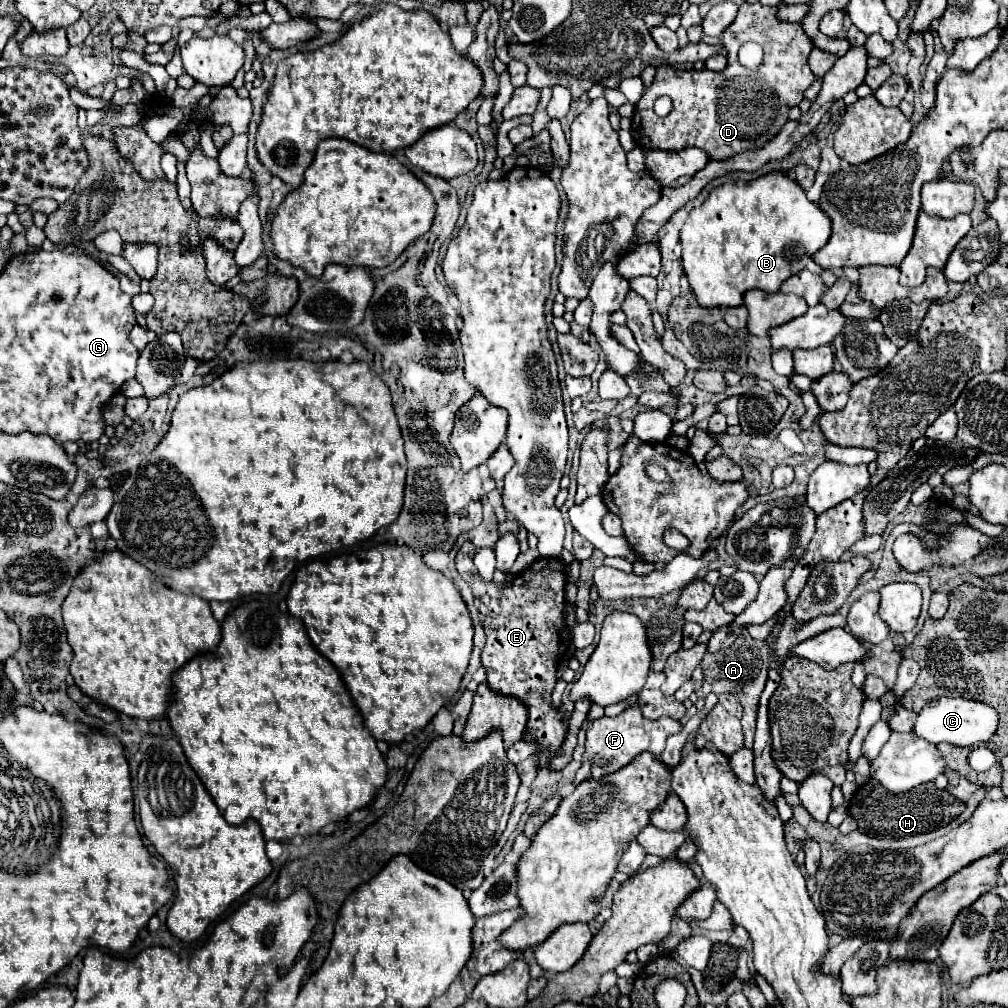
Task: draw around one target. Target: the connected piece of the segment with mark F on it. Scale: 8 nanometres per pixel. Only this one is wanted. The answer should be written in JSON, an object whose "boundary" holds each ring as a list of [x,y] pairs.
{"boundary":[[[635,706],[623,710],[621,714],[609,718],[601,716],[597,720],[587,720],[585,724],[587,730],[587,744],[585,744],[585,760],[593,760],[591,776],[601,778],[609,772],[615,772],[623,766],[627,766],[637,754],[641,752],[651,752],[655,756],[661,756],[665,748],[665,740],[671,734],[677,734],[681,730],[681,722],[673,718],[659,718],[659,720],[649,720],[641,714],[641,710]]]}

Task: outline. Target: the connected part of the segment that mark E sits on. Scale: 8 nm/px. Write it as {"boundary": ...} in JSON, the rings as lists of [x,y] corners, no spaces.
{"boundary":[[[465,540],[463,546],[457,552],[457,572],[461,574],[461,578],[471,586],[475,598],[480,601],[479,612],[482,616],[482,627],[485,632],[485,648],[483,648],[483,666],[487,668],[487,684],[493,692],[501,694],[501,696],[513,696],[519,702],[523,702],[527,706],[529,718],[527,718],[527,728],[525,728],[525,740],[533,740],[537,744],[537,758],[545,756],[549,764],[549,760],[559,752],[565,734],[567,734],[567,720],[561,716],[559,710],[553,708],[553,700],[551,700],[551,692],[555,688],[555,672],[557,672],[557,664],[559,660],[565,656],[565,652],[569,650],[569,628],[563,622],[563,608],[565,608],[565,584],[567,584],[567,570],[565,570],[565,562],[561,562],[559,558],[539,558],[531,564],[531,568],[523,570],[519,576],[515,576],[515,580],[505,582],[505,584],[497,584],[495,580],[483,580],[473,564],[473,556],[475,556],[475,546],[473,542]]]}

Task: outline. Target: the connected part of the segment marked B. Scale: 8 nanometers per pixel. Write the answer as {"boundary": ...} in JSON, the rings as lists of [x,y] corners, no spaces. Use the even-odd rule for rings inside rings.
{"boundary":[[[773,172],[751,182],[727,182],[711,190],[709,198],[689,212],[681,228],[683,274],[689,280],[691,292],[703,308],[733,308],[743,304],[743,294],[751,288],[777,292],[779,286],[793,274],[801,272],[807,260],[827,244],[831,222],[825,212],[807,200],[803,188],[785,172]]]}

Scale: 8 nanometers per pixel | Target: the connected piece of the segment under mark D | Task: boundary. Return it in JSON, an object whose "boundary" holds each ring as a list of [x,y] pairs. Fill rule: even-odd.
{"boundary":[[[743,2],[739,6],[739,14],[737,14],[735,22],[721,36],[721,38],[725,38],[725,46],[727,46],[727,68],[721,72],[675,70],[669,64],[657,66],[653,86],[649,90],[645,90],[645,94],[637,102],[635,114],[633,114],[631,132],[635,136],[639,134],[637,138],[641,140],[641,144],[645,142],[653,150],[657,148],[657,150],[675,150],[675,152],[695,146],[695,148],[705,150],[709,154],[709,160],[727,160],[727,158],[737,156],[739,152],[761,148],[763,144],[773,140],[779,134],[779,130],[783,128],[783,124],[789,120],[789,110],[803,100],[803,92],[815,80],[815,76],[807,64],[809,52],[813,50],[811,40],[805,36],[801,24],[791,24],[791,22],[779,20],[777,10],[779,10],[779,4],[763,6],[761,2],[755,2],[755,4]],[[749,40],[759,42],[765,52],[761,66],[757,66],[755,70],[749,70],[737,62],[737,52],[739,52],[741,44],[749,42]],[[657,96],[669,96],[673,100],[673,108],[665,118],[657,116],[653,112],[653,102]]]}

